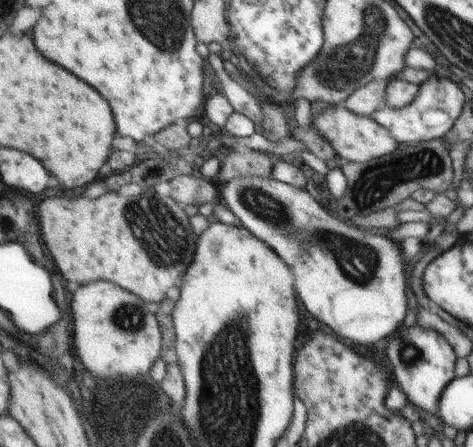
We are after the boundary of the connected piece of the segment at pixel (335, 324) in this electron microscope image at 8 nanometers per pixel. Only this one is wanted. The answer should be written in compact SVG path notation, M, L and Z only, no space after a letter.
M238 176L230 182L215 182L220 201L248 228L258 240L268 244L294 272L298 300L306 312L324 322L334 334L352 342L352 346L370 346L388 338L406 318L406 263L400 243L371 232L370 229L350 226L330 216L309 189L296 188L271 176Z

